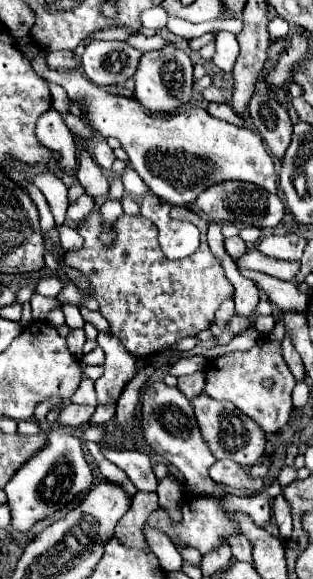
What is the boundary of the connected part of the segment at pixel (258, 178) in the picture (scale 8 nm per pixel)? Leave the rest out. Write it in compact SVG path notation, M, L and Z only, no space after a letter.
M39 55L33 61L33 69L37 75L41 75L45 81L59 83L71 101L77 101L81 107L81 117L83 121L99 135L115 137L119 139L121 147L129 155L131 167L139 173L139 177L145 181L147 189L155 193L159 199L171 203L171 205L189 205L197 199L201 191L207 187L213 187L215 183L225 183L225 181L247 181L263 187L269 193L277 193L277 173L271 155L267 153L263 139L251 131L249 127L237 127L227 121L221 121L217 117L211 117L203 107L199 105L189 105L187 109L179 113L145 113L141 103L135 97L119 97L107 93L103 87L97 87L91 79L85 79L85 75L79 69L71 71L45 71L45 57Z

